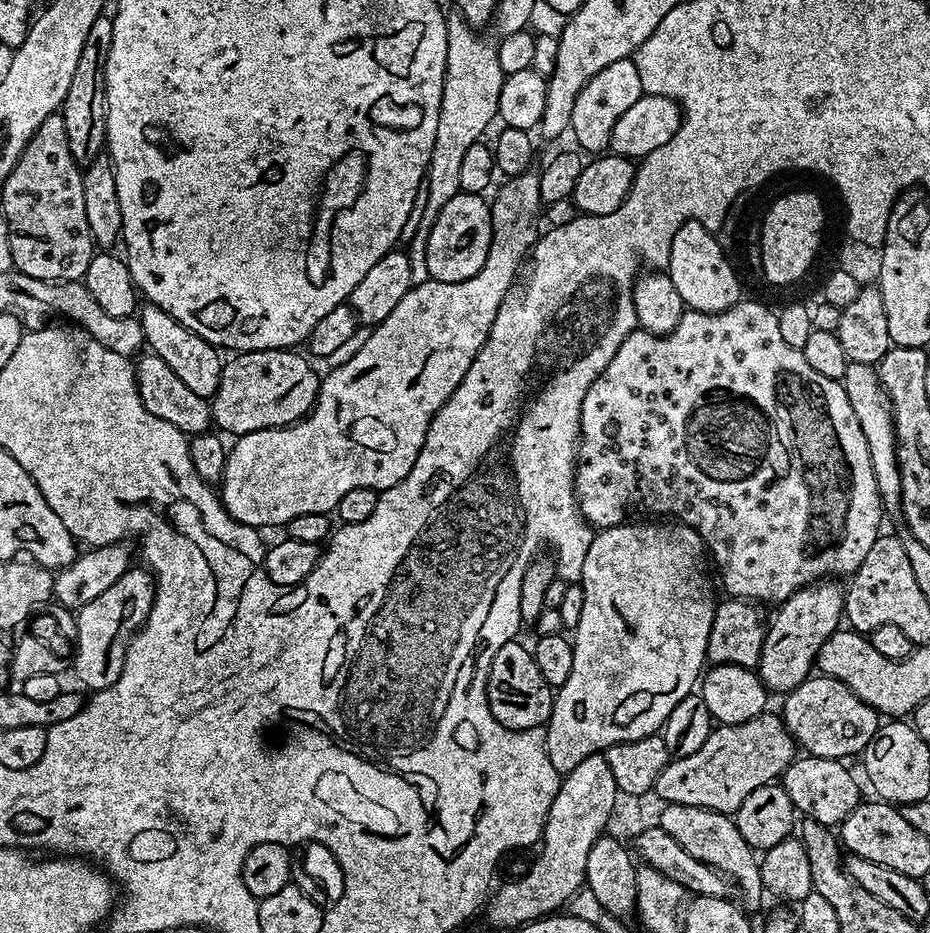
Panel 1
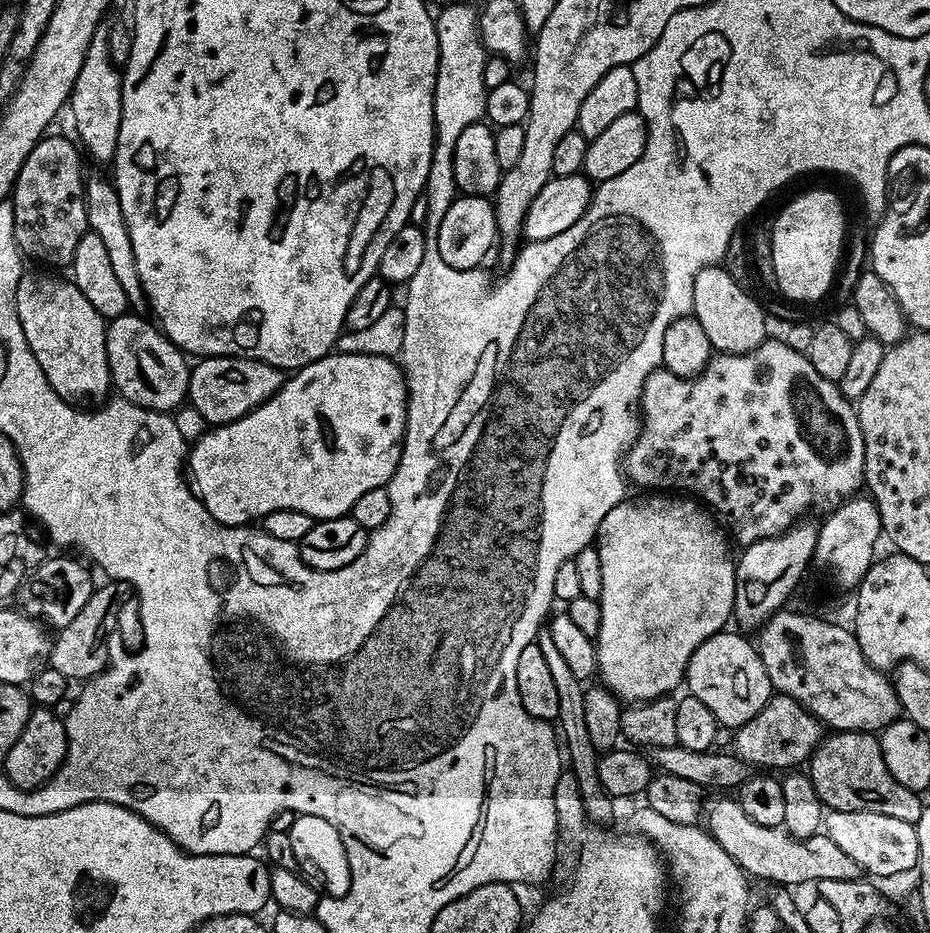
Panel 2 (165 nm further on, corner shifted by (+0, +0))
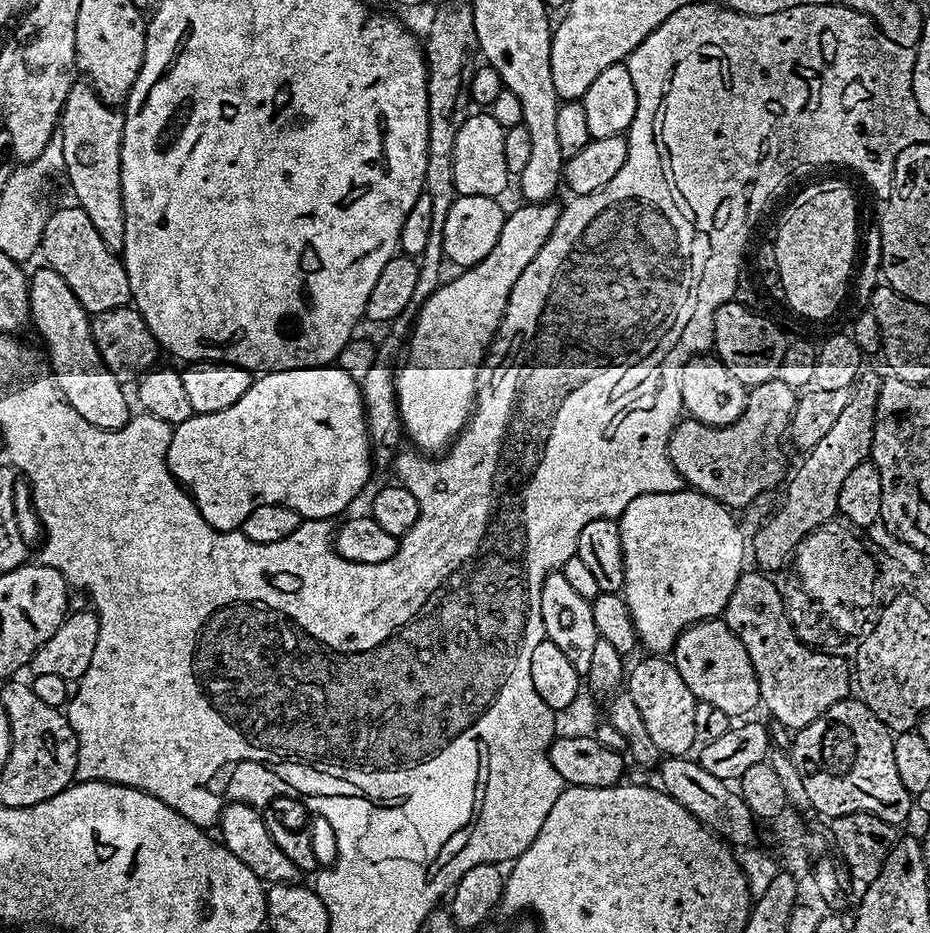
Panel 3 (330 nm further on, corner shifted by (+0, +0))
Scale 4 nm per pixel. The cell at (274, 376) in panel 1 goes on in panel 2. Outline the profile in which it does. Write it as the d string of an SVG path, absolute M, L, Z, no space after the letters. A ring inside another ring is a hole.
M206 356L195 363L188 373L187 403L195 406L210 426L229 424L250 414L270 399L286 379L281 369L245 356Z

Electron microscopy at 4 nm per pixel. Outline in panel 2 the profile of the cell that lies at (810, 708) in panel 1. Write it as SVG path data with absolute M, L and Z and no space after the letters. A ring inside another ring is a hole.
M774 694L768 700L768 705L757 716L735 729L734 736L736 736L734 752L746 763L753 764L760 770L776 770L772 768L792 770L803 765L820 745L822 725L794 698Z

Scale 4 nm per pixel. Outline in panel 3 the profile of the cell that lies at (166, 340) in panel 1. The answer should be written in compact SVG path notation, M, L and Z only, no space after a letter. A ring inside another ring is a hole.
M87 82L73 83L58 125L58 138L64 155L63 175L76 195L75 203L94 222L98 234L110 250L124 251L126 218L122 198L122 138L124 117L113 105L104 101Z

